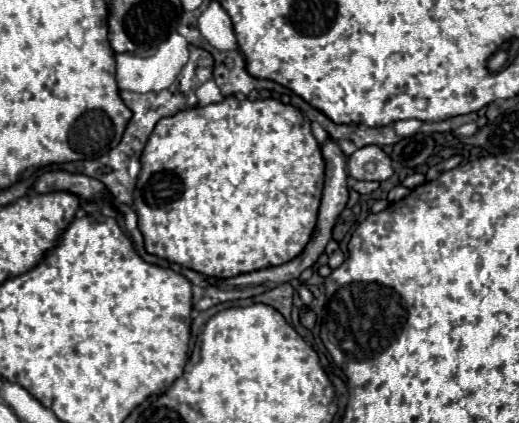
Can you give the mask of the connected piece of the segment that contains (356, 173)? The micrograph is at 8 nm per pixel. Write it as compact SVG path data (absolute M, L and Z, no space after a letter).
M365 145L349 157L349 175L361 181L385 181L393 175L391 159L377 145Z

